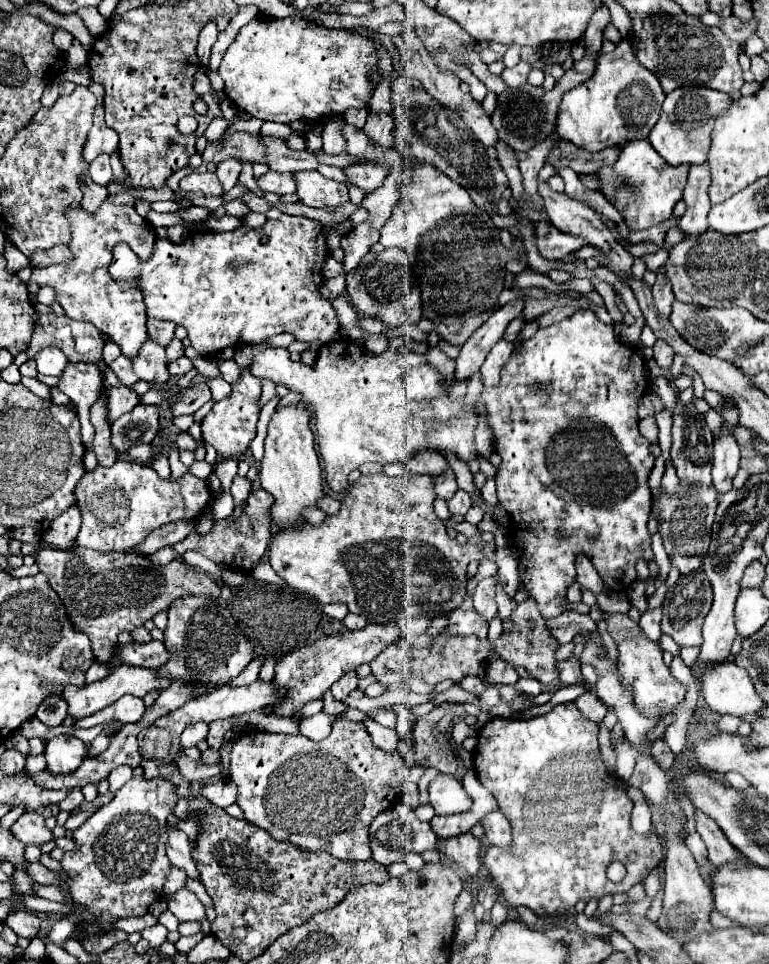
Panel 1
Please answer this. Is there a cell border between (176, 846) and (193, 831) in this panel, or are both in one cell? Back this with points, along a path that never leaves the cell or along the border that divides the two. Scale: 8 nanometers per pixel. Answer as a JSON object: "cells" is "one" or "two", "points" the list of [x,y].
{"cells":"two","points":[[168,822],[173,827],[181,828],[181,831],[187,833],[187,835],[190,837],[190,844],[193,847]]}

